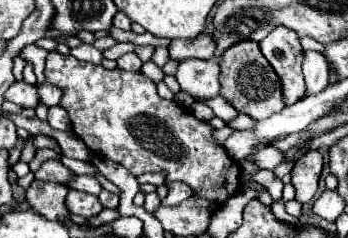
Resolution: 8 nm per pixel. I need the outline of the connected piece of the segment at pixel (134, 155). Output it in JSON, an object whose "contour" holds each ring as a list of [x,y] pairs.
{"contour":[[[50,52],[50,54],[48,54],[48,60],[46,60],[46,70],[44,70],[44,74],[46,74],[46,80],[48,80],[50,84],[56,84],[58,88],[62,88],[60,106],[68,112],[74,134],[76,134],[94,154],[98,154],[98,156],[102,156],[102,158],[108,158],[108,160],[112,160],[112,162],[116,162],[116,164],[122,164],[130,174],[136,177],[144,172],[160,172],[160,170],[164,170],[166,176],[168,176],[166,182],[174,182],[174,180],[186,182],[186,184],[194,190],[194,196],[208,200],[208,202],[210,202],[212,206],[216,206],[216,208],[218,208],[218,204],[226,202],[230,196],[236,194],[236,190],[238,190],[238,186],[240,186],[240,166],[238,166],[236,160],[232,160],[232,158],[228,156],[228,152],[226,152],[222,146],[214,144],[214,140],[212,140],[212,130],[214,130],[214,128],[212,128],[208,122],[194,118],[194,116],[190,114],[190,110],[178,106],[176,102],[160,98],[158,92],[156,92],[156,84],[154,84],[148,76],[144,76],[142,72],[126,72],[126,70],[120,70],[120,68],[116,68],[116,70],[106,70],[104,66],[94,66],[94,64],[88,64],[88,62],[80,62],[80,60],[76,60],[72,54],[62,56],[62,54],[58,54],[58,52]]]}

